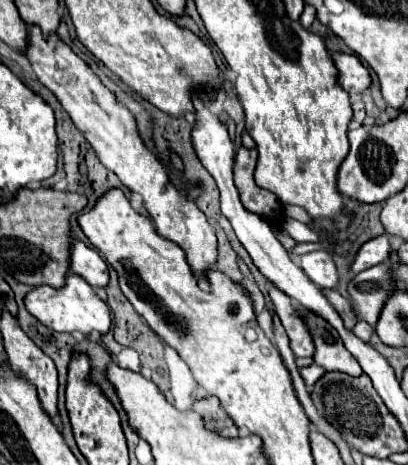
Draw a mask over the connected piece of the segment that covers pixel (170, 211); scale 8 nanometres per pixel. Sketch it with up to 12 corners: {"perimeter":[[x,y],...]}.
{"perimeter":[[60,39],[24,57],[104,167],[144,199],[200,287],[214,227],[170,183],[134,115]]}

